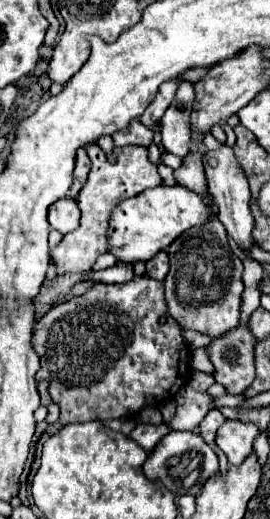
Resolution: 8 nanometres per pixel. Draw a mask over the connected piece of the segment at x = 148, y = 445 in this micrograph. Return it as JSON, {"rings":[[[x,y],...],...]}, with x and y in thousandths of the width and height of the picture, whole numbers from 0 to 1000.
{"rings":[[[604,813],[589,821],[544,821],[544,817],[515,817],[485,836],[478,844],[507,848],[507,855],[522,855],[522,863],[537,863],[544,871],[567,871],[567,863],[589,855],[589,848],[604,840],[619,840],[633,832],[633,825]]]}

